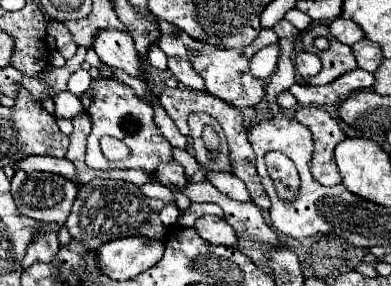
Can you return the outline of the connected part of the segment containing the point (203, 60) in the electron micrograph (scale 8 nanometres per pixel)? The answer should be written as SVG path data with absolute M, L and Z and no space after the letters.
M263 28L259 32L259 36L245 48L221 48L221 46L211 46L211 44L205 44L205 42L199 42L195 38L191 38L189 34L185 34L183 30L175 30L173 32L175 38L185 44L189 50L195 50L195 52L201 52L197 56L191 58L191 64L193 68L197 70L197 74L205 80L205 86L207 86L207 92L225 100L227 104L235 106L235 108L243 108L243 106L255 106L261 102L263 94L265 94L265 82L261 82L259 78L253 78L249 74L249 56L253 56L257 50L269 46L269 44L275 44L279 40L279 36L273 32L273 28Z

